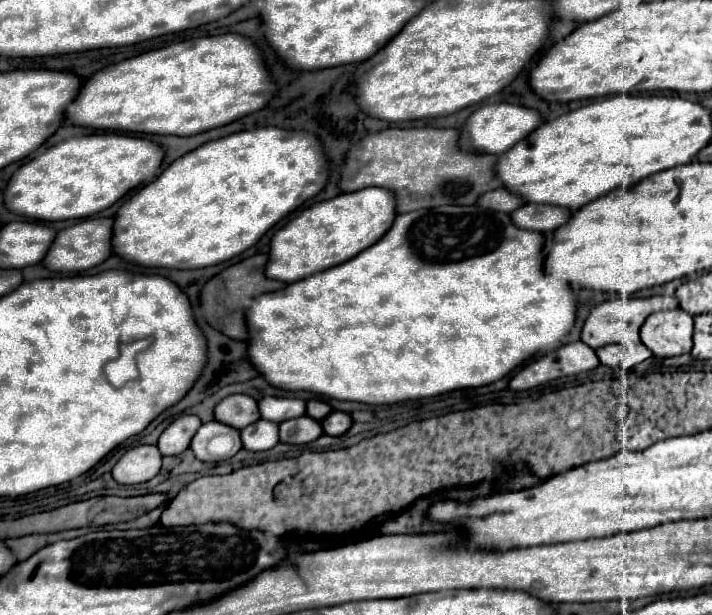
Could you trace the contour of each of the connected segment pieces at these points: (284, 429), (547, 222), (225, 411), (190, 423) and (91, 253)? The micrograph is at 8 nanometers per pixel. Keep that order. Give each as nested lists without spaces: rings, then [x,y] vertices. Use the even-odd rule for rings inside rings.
[[[307,414],[279,424],[281,442],[287,442],[287,444],[309,444],[317,440],[321,434],[323,434],[321,424],[315,418],[309,418]]]
[[[525,204],[517,208],[511,214],[511,220],[515,226],[521,226],[525,230],[535,230],[535,232],[553,232],[557,230],[563,222],[567,224],[571,218],[571,210],[561,208],[561,206],[549,206],[549,204]]]
[[[231,394],[215,406],[215,420],[229,424],[237,430],[249,426],[251,422],[257,422],[259,418],[261,414],[257,400],[247,394]]]
[[[179,416],[175,422],[167,426],[167,430],[161,434],[157,448],[163,456],[175,456],[189,448],[191,438],[199,430],[201,420],[197,416]]]
[[[91,218],[73,224],[57,234],[57,246],[49,250],[49,258],[45,258],[45,266],[57,272],[81,272],[101,264],[111,254],[113,254],[113,218]]]

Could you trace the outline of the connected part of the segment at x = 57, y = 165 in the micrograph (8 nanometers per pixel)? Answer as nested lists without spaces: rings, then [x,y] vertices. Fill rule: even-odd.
[[[117,132],[77,136],[21,166],[7,184],[5,206],[11,212],[49,222],[93,216],[145,184],[161,166],[163,156],[165,150],[159,144],[137,136]]]

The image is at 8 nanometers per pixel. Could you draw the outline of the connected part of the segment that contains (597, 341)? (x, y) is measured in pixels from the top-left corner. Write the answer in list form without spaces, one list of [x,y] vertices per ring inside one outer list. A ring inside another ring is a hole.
[[[651,296],[651,298],[615,298],[609,302],[599,304],[597,308],[593,308],[593,312],[589,314],[583,332],[581,332],[581,340],[591,346],[593,350],[607,346],[607,344],[631,344],[631,342],[639,342],[639,328],[645,322],[645,318],[653,312],[659,310],[673,310],[677,308],[679,302],[673,296]]]

